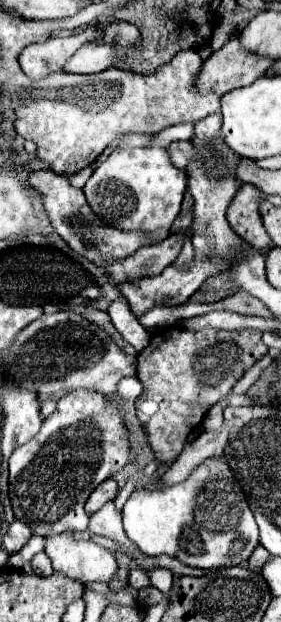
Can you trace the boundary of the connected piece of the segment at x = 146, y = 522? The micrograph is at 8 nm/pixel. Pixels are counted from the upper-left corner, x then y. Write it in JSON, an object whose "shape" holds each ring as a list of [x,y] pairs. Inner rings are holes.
{"shape":[[[224,457],[206,459],[186,481],[172,487],[134,491],[124,503],[122,517],[128,539],[144,555],[170,555],[196,569],[244,565],[258,545],[258,525]]]}

